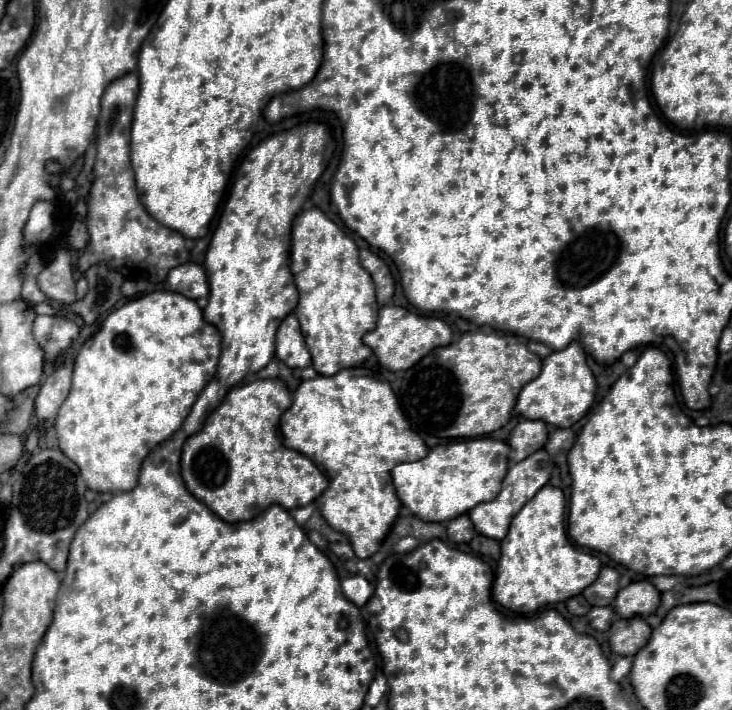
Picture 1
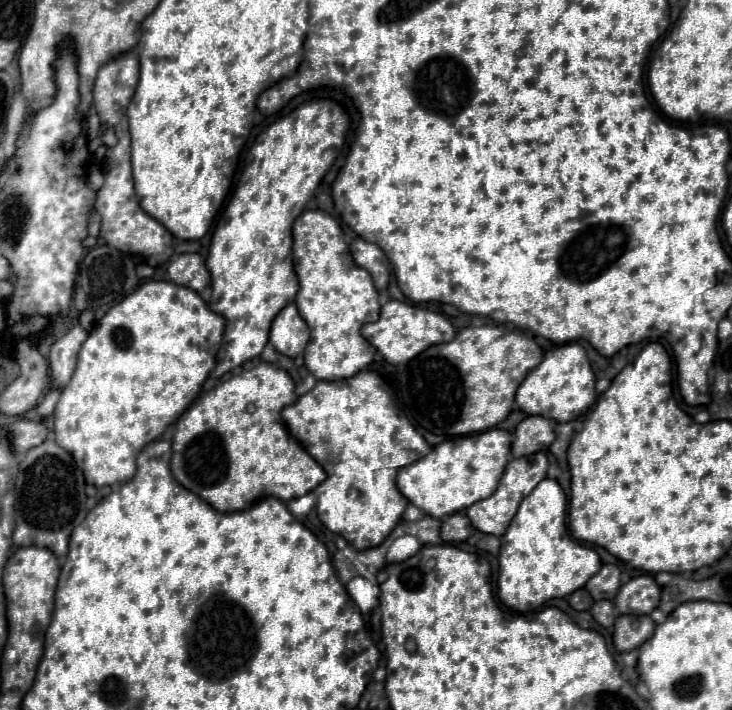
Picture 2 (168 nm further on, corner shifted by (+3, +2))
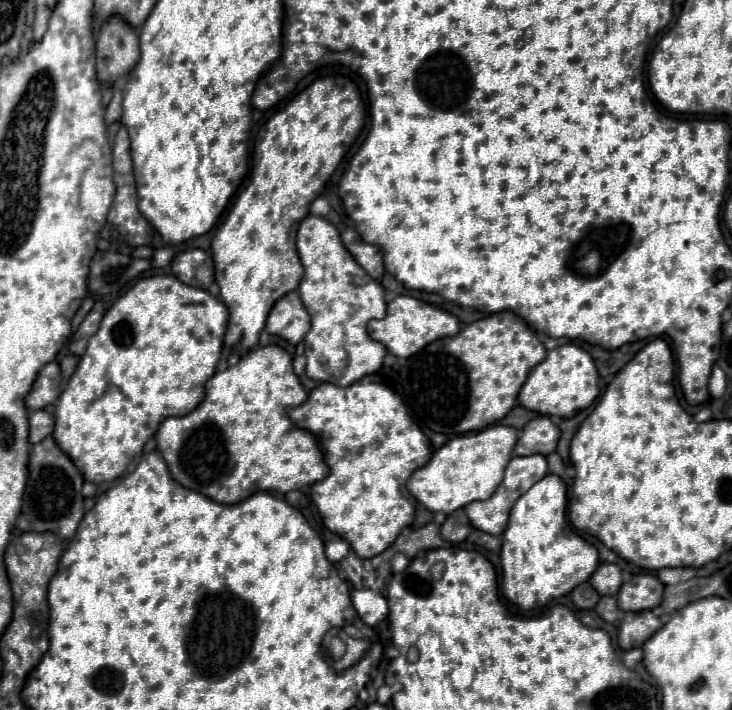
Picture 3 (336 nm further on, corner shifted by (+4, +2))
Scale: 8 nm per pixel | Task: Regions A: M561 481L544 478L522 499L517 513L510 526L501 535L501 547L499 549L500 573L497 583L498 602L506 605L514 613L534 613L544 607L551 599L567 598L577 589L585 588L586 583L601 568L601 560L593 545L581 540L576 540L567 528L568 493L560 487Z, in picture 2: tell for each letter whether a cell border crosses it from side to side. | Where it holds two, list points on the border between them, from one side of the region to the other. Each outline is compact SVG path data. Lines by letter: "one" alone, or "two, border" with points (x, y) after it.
A: one

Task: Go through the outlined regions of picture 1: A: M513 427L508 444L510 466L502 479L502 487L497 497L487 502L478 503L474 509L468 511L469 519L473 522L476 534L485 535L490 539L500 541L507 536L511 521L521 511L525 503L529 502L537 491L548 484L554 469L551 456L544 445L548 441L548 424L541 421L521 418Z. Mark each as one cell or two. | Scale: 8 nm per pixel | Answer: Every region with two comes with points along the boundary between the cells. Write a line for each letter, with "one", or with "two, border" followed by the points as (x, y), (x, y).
A: two, border (543, 448), (526, 457), (510, 464)

